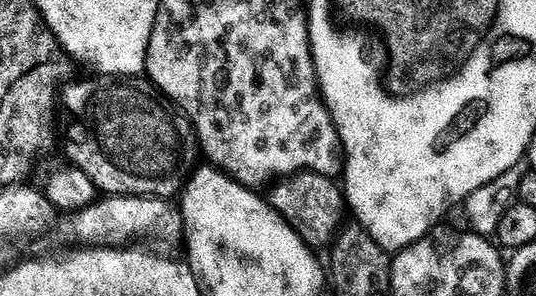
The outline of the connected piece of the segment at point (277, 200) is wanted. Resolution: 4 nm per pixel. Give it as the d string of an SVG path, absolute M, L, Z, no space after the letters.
M308 171L286 176L277 183L267 196L268 204L274 212L303 238L306 245L328 246L342 224L341 212L346 212L347 209L342 186L334 178Z

